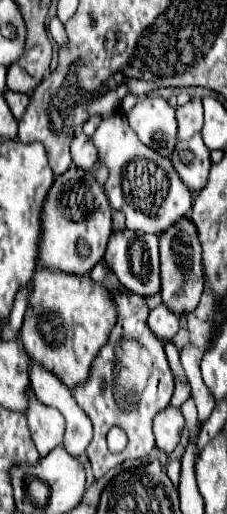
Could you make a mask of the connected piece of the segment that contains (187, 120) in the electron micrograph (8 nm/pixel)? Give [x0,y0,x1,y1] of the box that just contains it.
[177,97,201,139]

